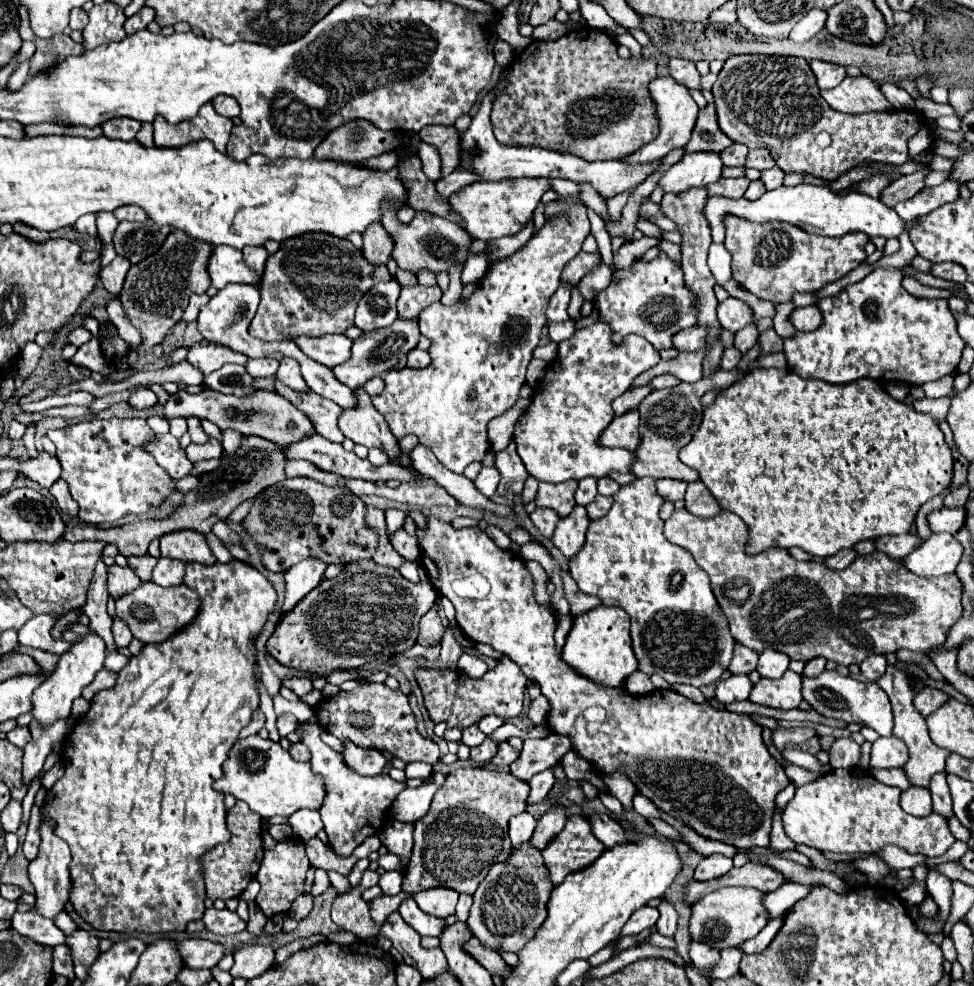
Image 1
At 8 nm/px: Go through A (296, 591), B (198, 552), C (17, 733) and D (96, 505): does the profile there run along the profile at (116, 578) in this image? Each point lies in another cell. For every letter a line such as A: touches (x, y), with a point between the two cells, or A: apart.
A: apart
B: apart
C: apart
D: apart

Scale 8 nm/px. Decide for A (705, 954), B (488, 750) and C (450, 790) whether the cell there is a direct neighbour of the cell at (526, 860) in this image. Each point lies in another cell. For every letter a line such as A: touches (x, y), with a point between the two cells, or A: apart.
A: apart
B: apart
C: touches (490, 868)

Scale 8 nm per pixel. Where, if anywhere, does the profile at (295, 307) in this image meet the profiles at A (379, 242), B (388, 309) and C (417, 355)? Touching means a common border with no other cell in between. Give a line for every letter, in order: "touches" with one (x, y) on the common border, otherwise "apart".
A: touches (371, 261)
B: touches (362, 296)
C: apart

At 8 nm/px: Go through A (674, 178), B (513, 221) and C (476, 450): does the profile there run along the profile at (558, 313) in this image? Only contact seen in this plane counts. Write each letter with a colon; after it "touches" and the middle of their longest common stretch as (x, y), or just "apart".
A: apart
B: apart
C: touches (549, 301)

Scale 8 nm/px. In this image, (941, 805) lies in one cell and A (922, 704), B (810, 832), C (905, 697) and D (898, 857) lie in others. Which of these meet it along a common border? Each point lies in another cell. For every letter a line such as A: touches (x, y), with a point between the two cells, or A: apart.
A: apart
B: touches (940, 814)
C: touches (933, 775)
D: apart

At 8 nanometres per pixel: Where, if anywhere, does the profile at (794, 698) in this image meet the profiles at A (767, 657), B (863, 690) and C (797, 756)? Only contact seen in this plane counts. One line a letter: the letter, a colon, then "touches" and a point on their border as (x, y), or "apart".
A: touches (775, 678)
B: touches (802, 688)
C: apart

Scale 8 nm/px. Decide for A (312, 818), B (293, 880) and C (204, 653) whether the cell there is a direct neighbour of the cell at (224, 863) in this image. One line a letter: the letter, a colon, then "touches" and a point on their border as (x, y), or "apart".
A: apart
B: touches (260, 863)
C: touches (209, 849)

